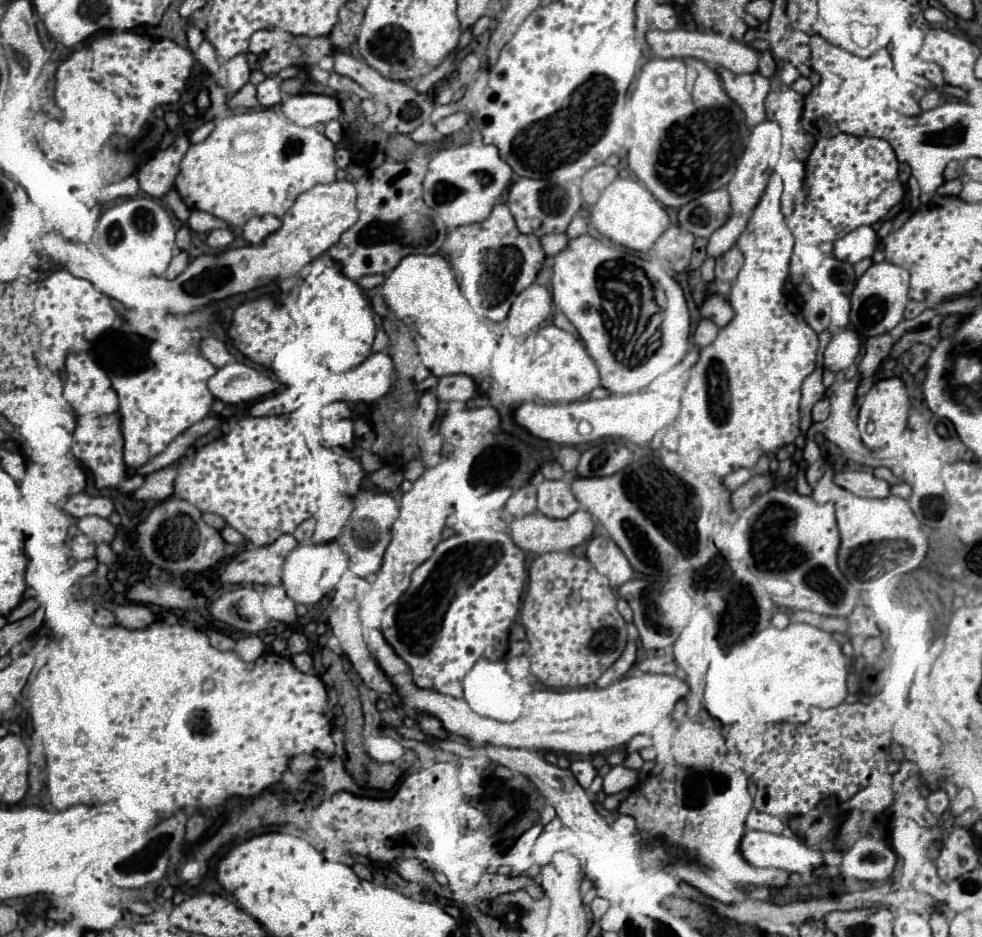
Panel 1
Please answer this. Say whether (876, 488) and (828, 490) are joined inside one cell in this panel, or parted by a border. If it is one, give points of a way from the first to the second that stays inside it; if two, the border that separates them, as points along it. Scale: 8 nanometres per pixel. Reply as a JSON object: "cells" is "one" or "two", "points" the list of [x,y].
{"cells":"two","points":[[834,473],[835,484],[849,492],[853,492],[857,496],[883,499],[892,495]]}

